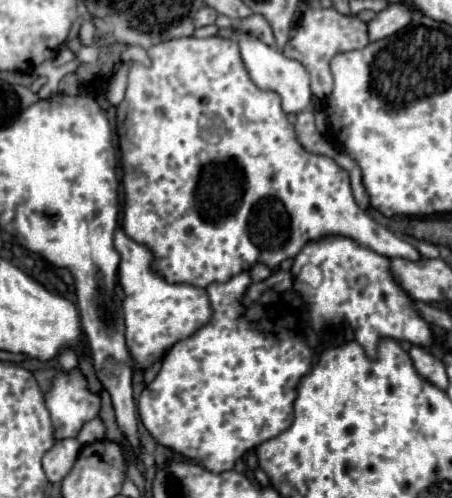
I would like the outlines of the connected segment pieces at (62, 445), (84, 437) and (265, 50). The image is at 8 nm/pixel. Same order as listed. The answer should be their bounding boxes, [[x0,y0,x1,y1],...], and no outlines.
[[43,438,81,482],[77,418,105,446],[237,32,311,114]]

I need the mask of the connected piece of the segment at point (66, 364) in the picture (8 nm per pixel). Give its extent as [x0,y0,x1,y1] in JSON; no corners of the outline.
[57,348,77,370]

